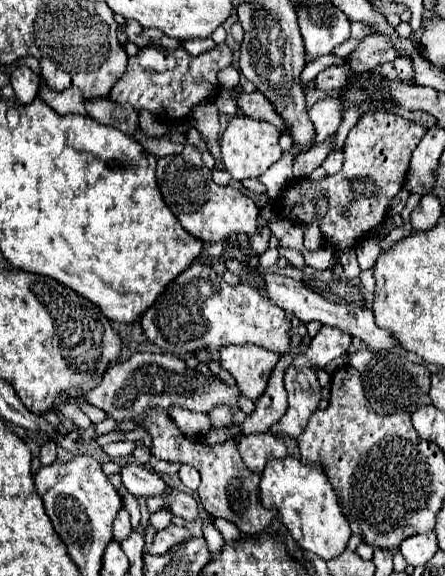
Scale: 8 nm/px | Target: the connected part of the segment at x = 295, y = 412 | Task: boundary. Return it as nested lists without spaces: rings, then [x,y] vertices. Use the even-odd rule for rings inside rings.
[[[289,367],[285,371],[285,389],[289,393],[289,407],[285,417],[271,427],[271,433],[299,439],[321,401],[321,387],[313,369]]]

